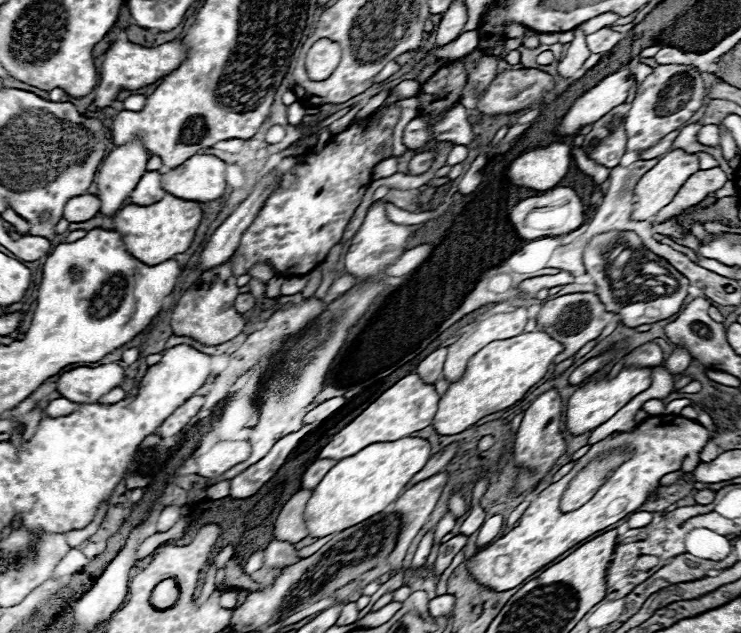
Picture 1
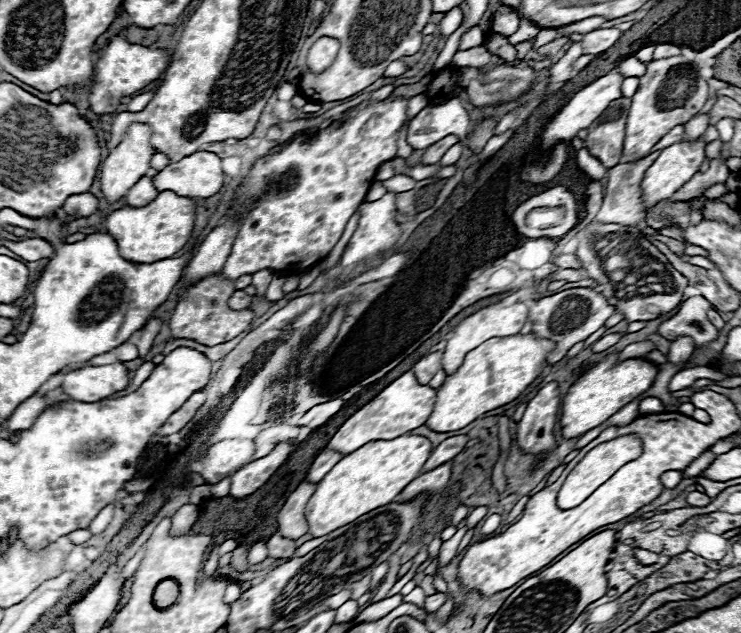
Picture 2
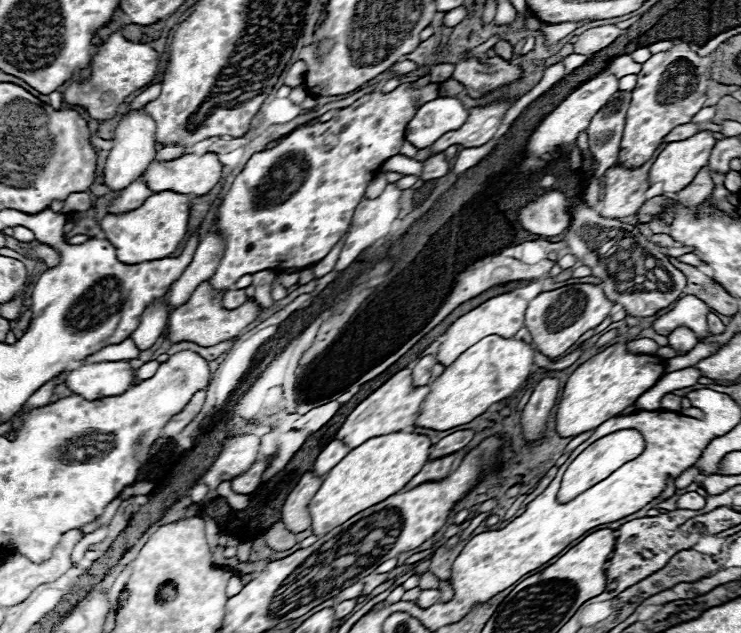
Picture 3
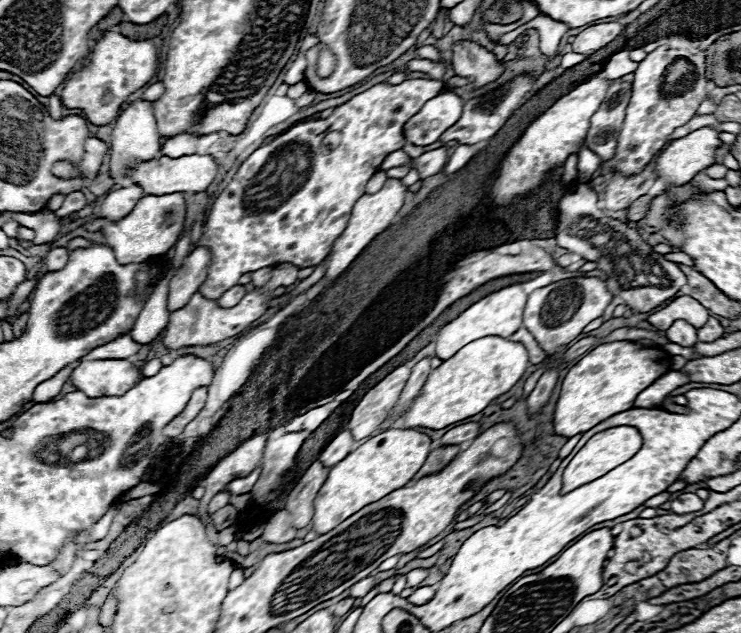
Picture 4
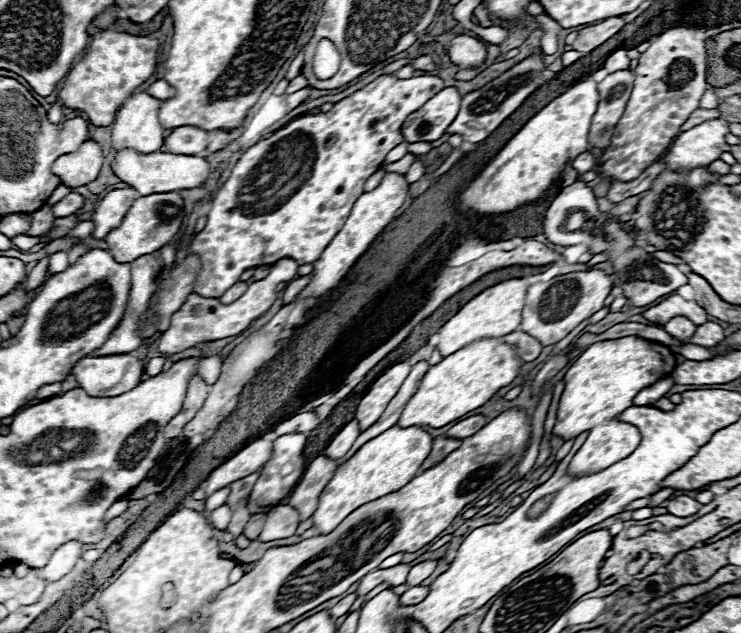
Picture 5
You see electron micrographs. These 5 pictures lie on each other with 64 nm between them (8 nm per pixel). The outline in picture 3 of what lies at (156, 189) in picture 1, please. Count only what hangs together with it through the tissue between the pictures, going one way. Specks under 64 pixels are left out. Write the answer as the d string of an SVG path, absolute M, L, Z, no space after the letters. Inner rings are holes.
M136 180L132 182L126 190L122 190L114 200L112 200L112 206L110 206L110 212L128 212L128 208L138 208L140 204L144 204L144 200L148 196L152 196L154 192L148 188L146 182L142 180Z

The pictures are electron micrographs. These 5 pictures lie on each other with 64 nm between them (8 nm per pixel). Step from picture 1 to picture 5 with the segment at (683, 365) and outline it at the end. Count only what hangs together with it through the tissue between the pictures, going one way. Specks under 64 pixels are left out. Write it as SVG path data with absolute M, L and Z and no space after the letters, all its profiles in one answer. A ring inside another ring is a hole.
M676 316L676 318L672 318L672 320L664 326L664 330L666 330L672 338L676 338L676 340L680 340L680 342L688 342L688 340L694 336L696 326L694 326L688 318Z

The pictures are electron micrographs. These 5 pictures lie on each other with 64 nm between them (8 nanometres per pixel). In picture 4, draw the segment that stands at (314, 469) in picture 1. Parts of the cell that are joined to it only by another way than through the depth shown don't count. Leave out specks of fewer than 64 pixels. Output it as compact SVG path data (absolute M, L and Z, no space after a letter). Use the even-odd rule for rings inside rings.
M340 432L322 452L320 452L320 462L322 462L322 466L326 466L326 468L332 468L334 464L338 464L344 456L348 456L348 452L352 452L352 444L354 444L354 440L352 440L352 436L350 436L350 432Z

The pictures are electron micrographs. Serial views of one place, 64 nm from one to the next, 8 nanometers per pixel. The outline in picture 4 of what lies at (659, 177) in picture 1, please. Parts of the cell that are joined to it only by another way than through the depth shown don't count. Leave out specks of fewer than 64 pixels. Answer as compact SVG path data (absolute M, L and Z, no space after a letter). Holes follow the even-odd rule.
M710 126L672 140L656 160L656 178L664 178L668 186L690 182L698 172L712 166L714 150L720 144L718 132Z

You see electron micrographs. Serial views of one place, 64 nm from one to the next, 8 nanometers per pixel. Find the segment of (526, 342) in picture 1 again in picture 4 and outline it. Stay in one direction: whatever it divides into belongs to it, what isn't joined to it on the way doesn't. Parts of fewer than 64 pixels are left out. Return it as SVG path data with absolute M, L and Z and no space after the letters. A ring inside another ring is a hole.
M484 336L480 340L474 340L456 352L456 356L444 360L444 364L428 376L420 396L404 416L404 426L442 430L464 422L482 412L498 396L508 392L522 378L528 364L528 350L520 342L512 342L500 336Z

